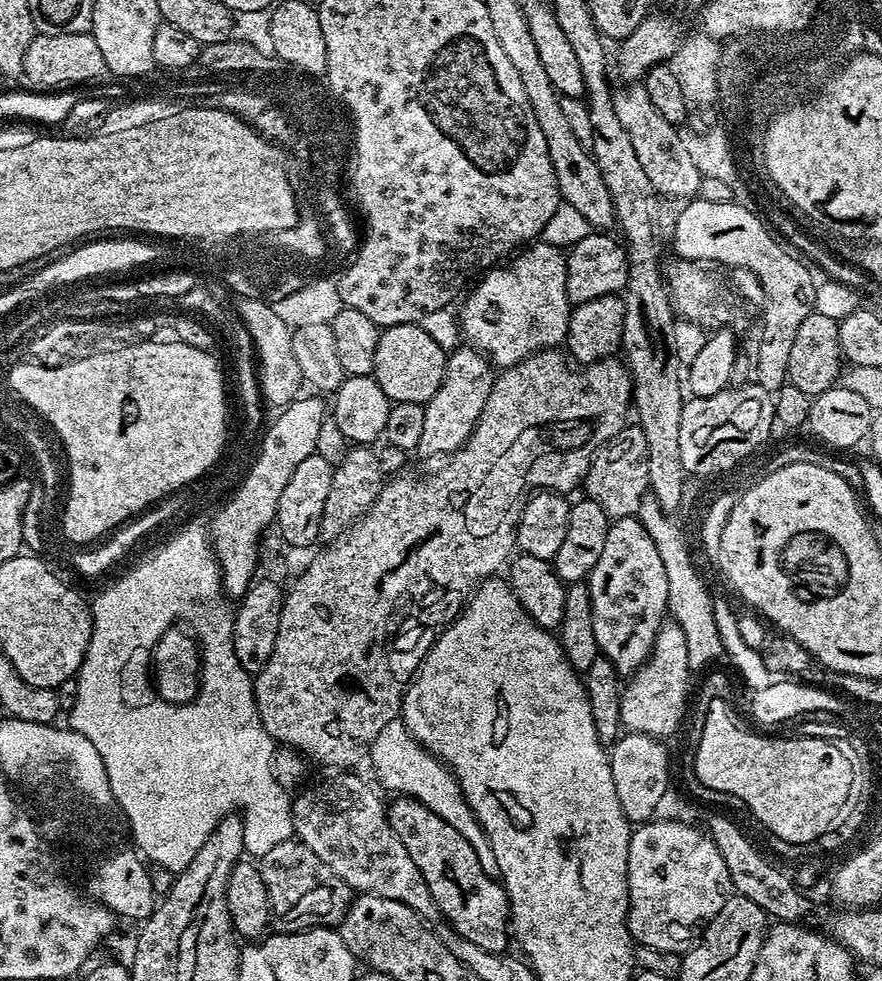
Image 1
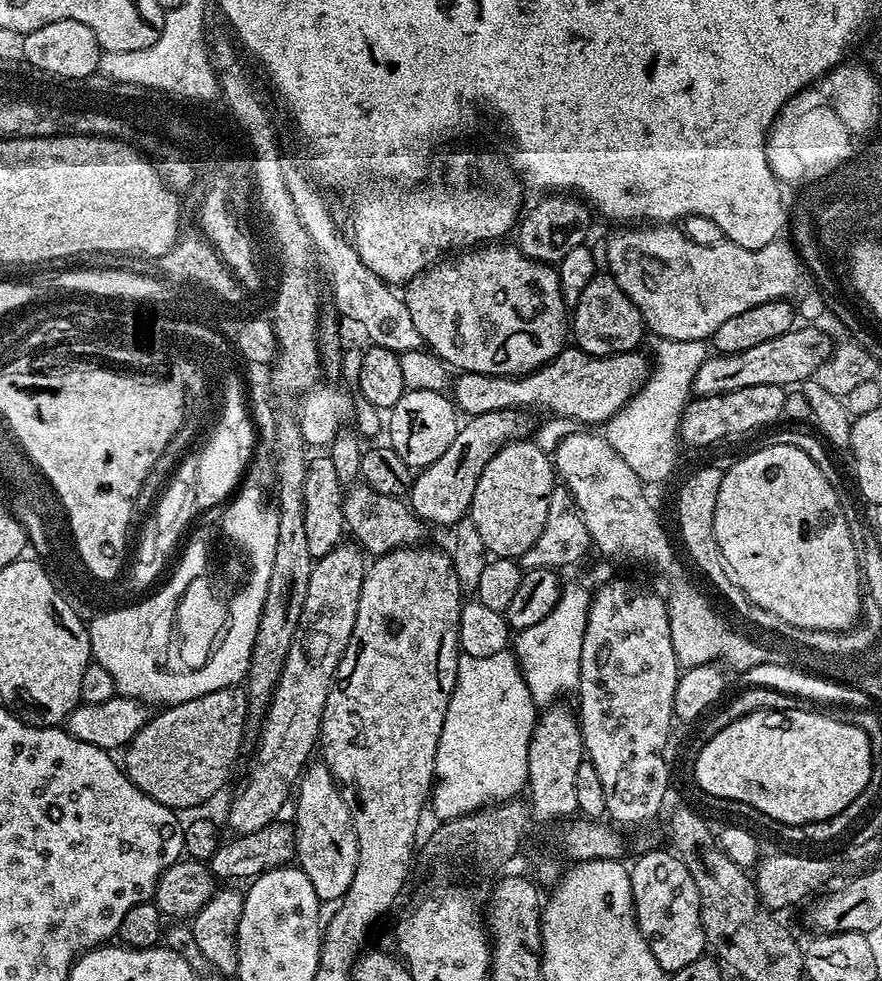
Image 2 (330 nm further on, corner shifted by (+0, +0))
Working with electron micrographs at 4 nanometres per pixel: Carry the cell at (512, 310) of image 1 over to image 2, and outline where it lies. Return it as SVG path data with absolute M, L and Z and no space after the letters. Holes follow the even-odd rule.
M488 244L472 248L439 261L424 274L418 275L408 282L406 286L406 291L408 292L405 292L404 299L408 310L410 310L412 321L421 334L423 343L449 367L453 369L456 367L456 370L460 372L490 374L491 376L515 376L519 378L535 372L539 368L543 368L545 364L548 364L557 354L564 350L568 342L566 338L568 339L570 334L570 318L568 313L566 314L568 305L561 292L559 271L553 265L538 263L536 260L522 255L519 247L502 245Z

